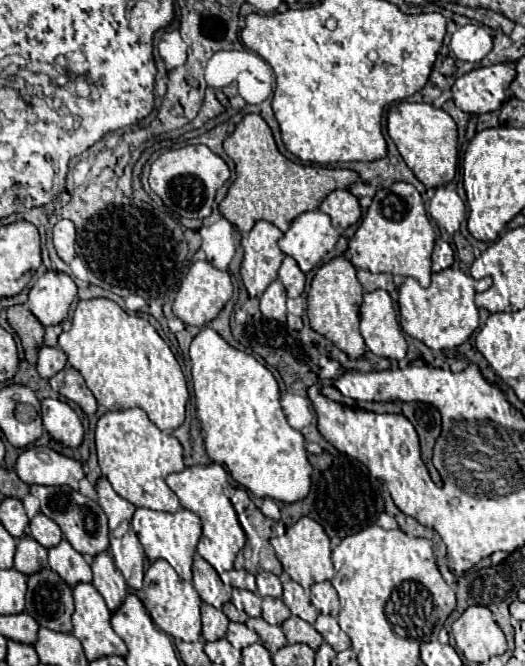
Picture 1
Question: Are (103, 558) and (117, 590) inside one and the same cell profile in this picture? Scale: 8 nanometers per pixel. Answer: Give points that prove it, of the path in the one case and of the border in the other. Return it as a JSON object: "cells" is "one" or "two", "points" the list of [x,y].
{"cells":"one","points":[[112,585],[116,590]]}

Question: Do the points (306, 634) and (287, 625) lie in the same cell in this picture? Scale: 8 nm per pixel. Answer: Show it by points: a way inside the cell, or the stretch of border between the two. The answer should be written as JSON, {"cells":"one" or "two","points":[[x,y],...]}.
{"cells":"one","points":[[293,634]]}

